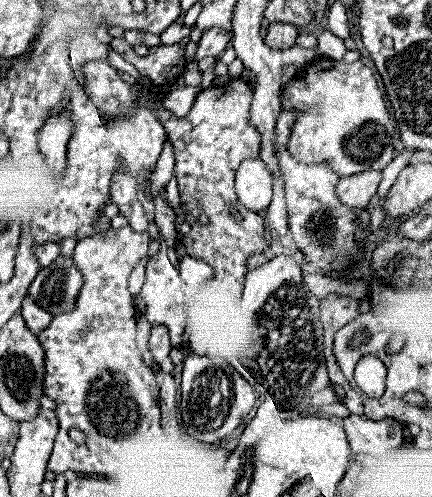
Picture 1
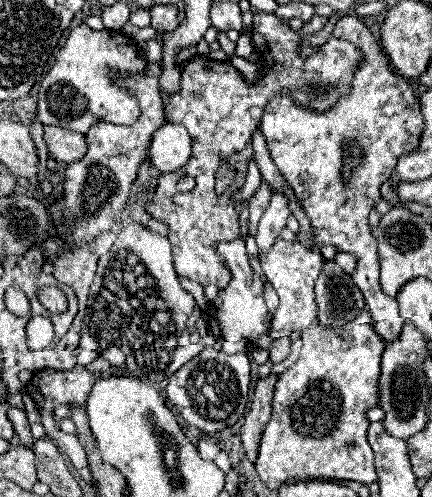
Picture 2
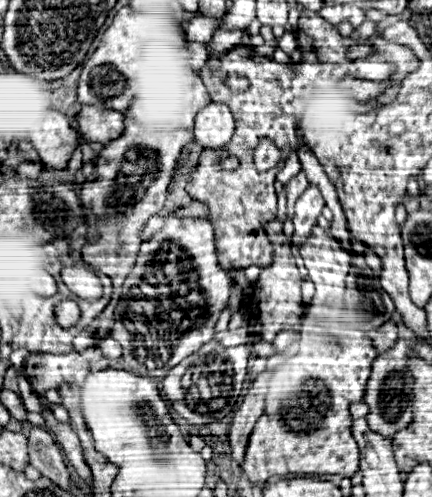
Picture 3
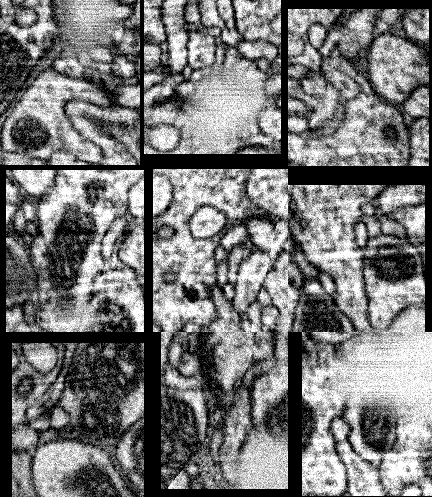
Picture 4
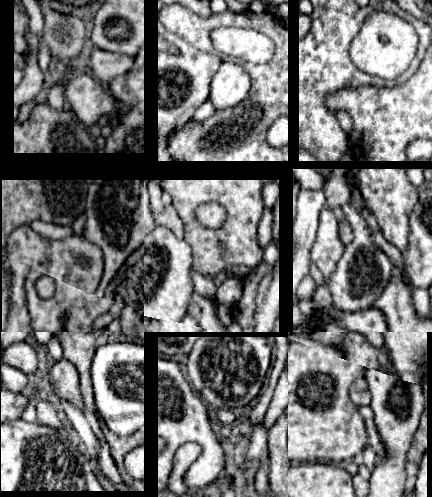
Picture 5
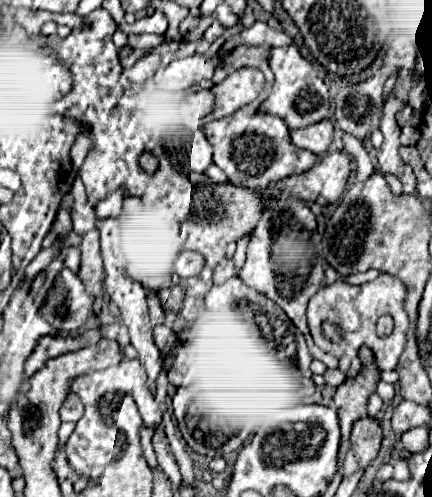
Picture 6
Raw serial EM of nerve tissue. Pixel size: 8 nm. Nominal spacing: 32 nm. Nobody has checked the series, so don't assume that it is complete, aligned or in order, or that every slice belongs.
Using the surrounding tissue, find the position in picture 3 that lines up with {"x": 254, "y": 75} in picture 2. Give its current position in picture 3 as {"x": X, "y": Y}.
{"x": 297, "y": 71}

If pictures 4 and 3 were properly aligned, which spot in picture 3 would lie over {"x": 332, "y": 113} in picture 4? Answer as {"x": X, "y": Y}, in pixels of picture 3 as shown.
{"x": 390, "y": 90}

